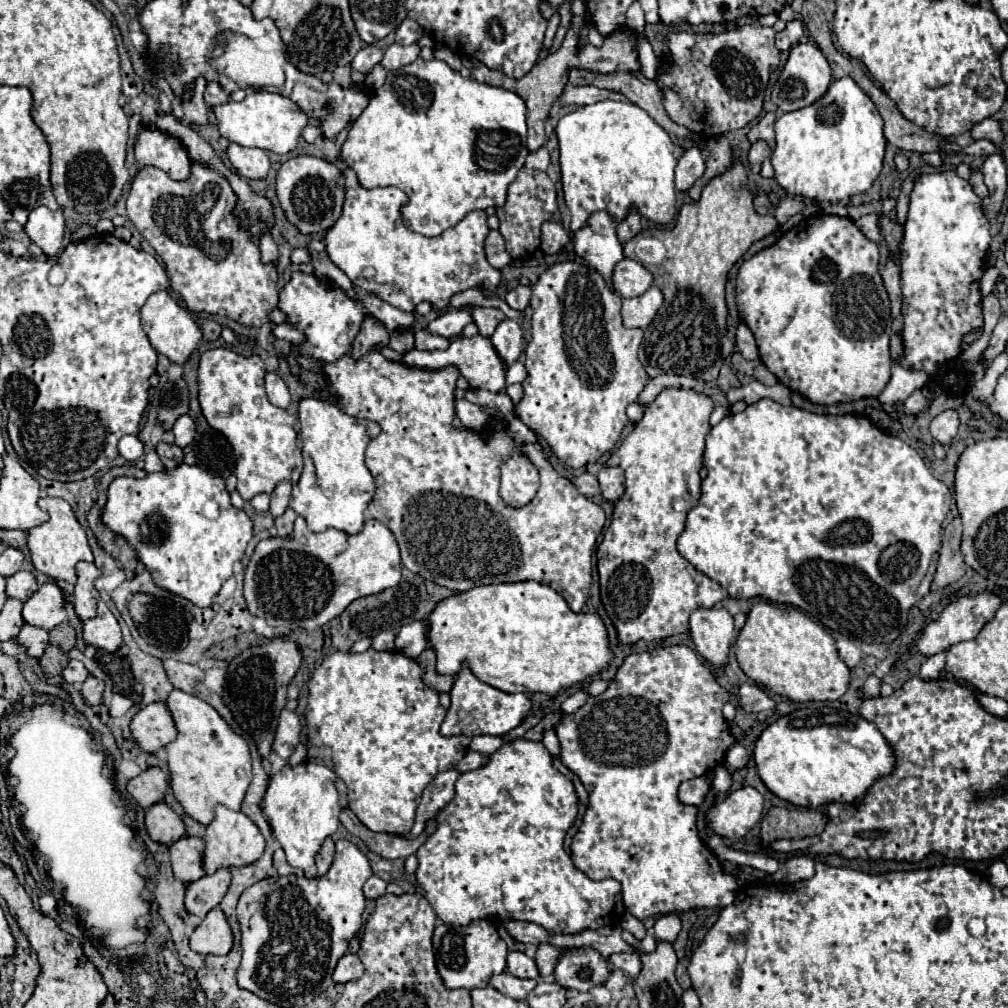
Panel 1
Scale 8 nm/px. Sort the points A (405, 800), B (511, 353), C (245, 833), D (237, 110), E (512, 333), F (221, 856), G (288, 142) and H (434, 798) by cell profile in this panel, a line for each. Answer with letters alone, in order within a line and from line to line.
A
B E
C F
D G
H

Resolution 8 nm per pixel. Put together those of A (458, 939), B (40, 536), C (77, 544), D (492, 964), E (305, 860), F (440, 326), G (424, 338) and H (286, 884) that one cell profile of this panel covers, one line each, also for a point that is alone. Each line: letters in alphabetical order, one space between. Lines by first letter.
A D
B C
E
F
G
H

